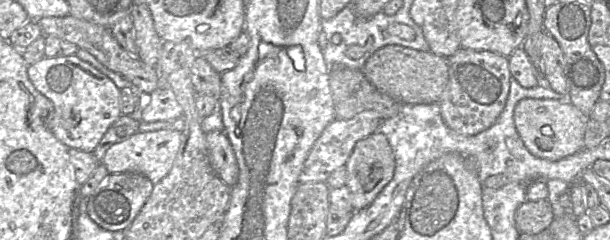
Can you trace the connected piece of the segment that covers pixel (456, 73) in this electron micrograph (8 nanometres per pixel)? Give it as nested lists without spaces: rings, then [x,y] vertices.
[[[461,47],[447,59],[448,81],[438,101],[444,123],[464,136],[487,130],[496,122],[506,104],[511,79],[508,57]]]

